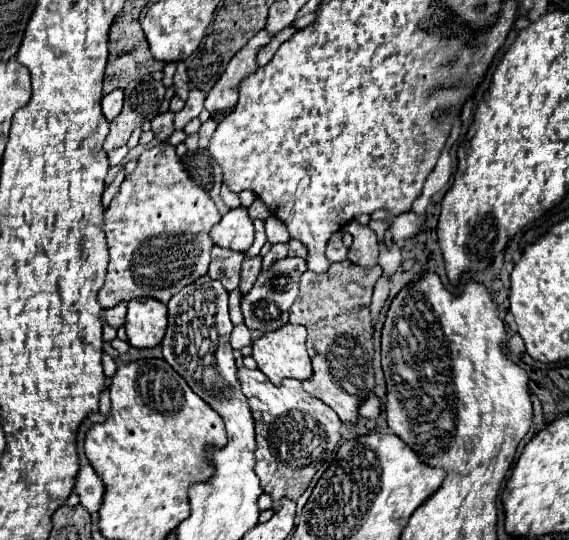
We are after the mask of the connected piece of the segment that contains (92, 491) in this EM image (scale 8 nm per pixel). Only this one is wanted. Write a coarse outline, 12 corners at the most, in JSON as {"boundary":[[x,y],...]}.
{"boundary":[[92,465],[76,475],[74,493],[90,513],[104,499],[104,481]]}

